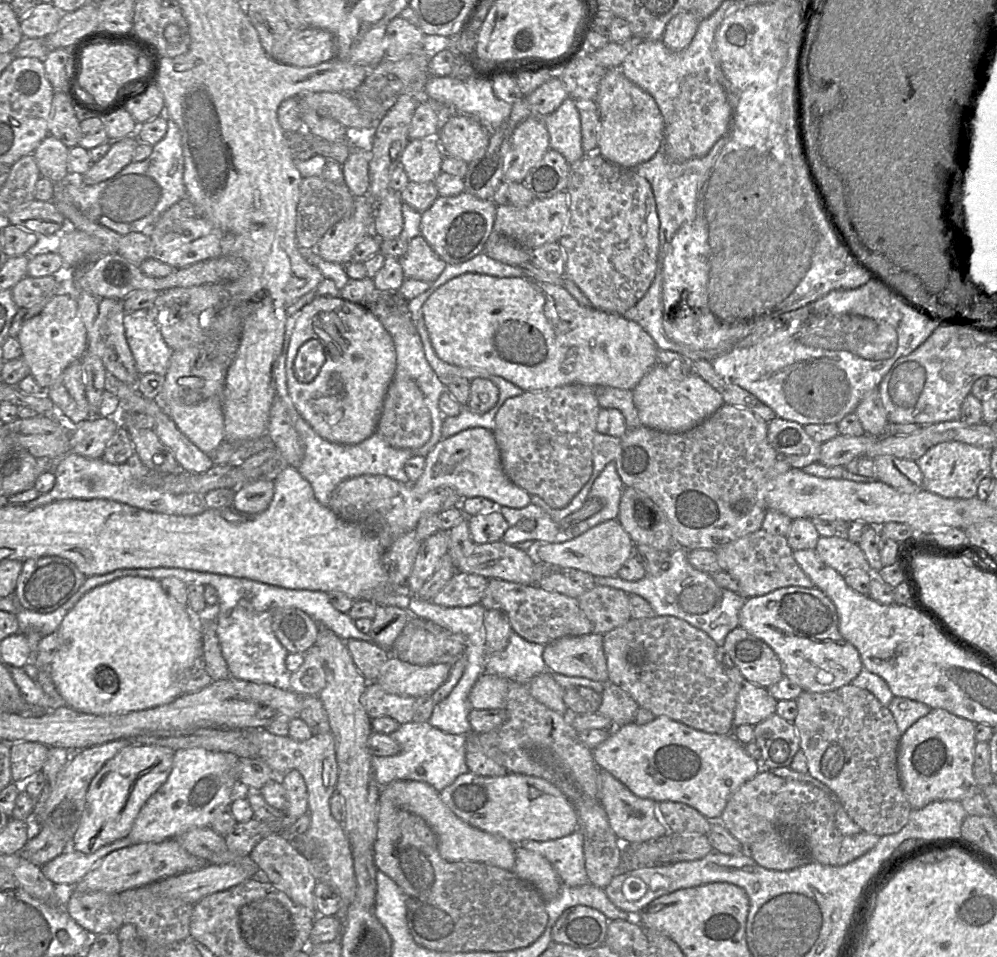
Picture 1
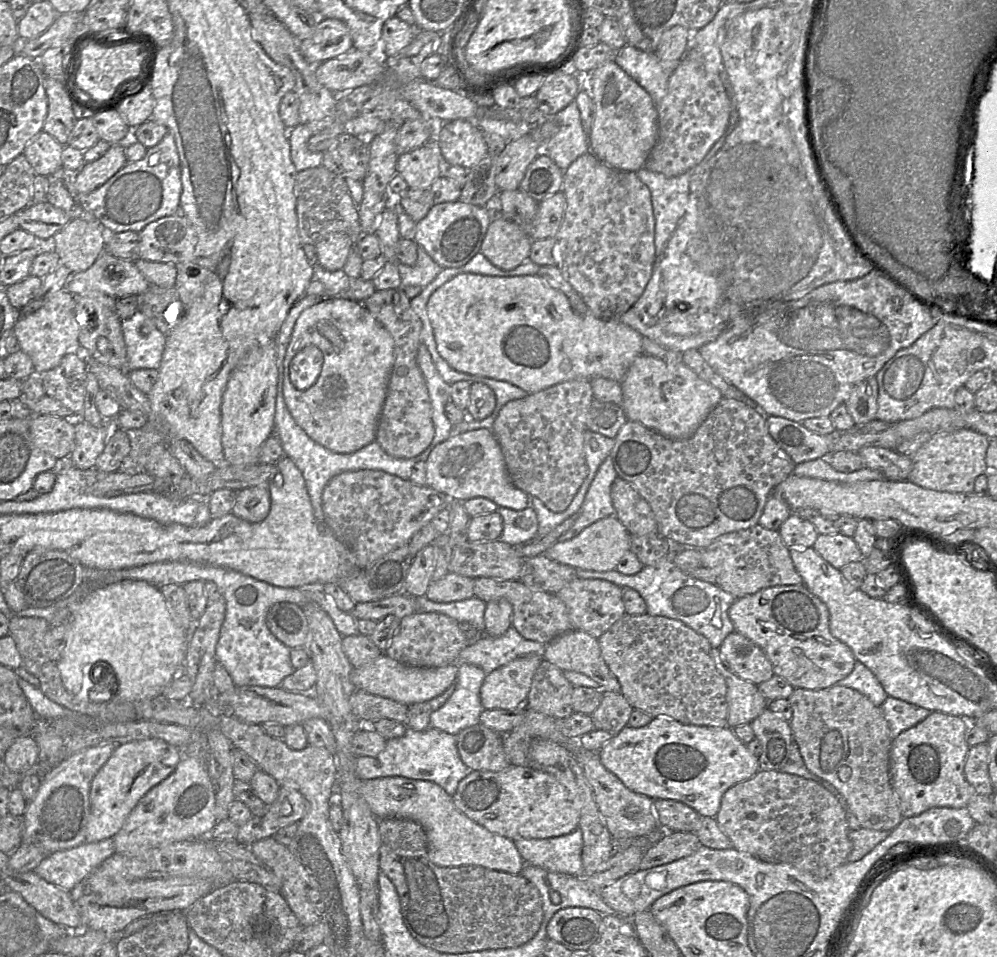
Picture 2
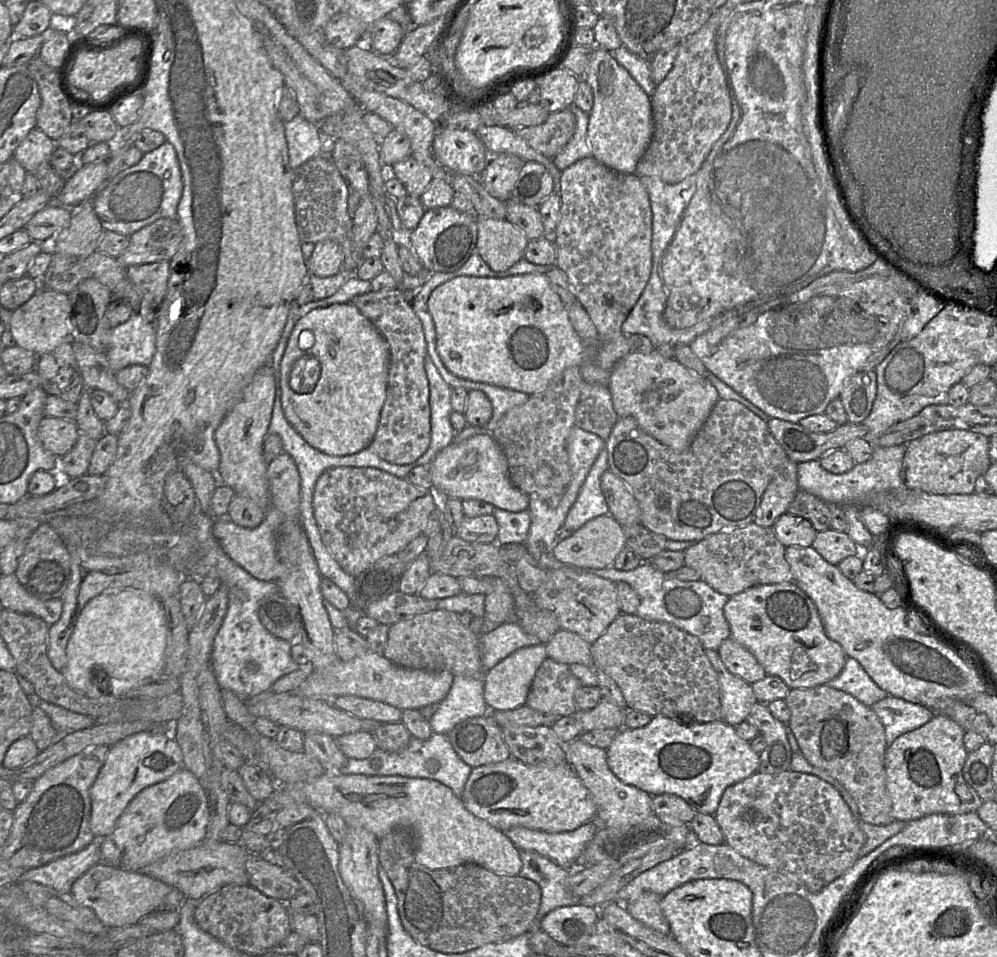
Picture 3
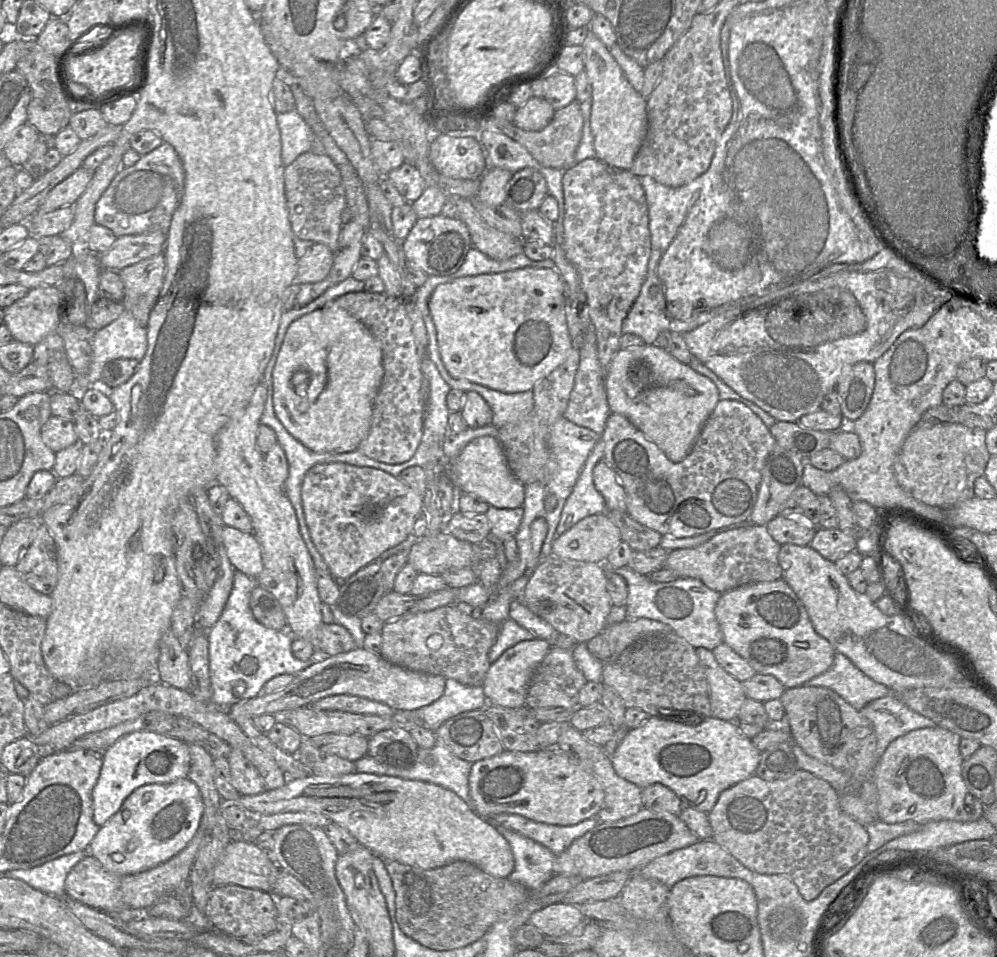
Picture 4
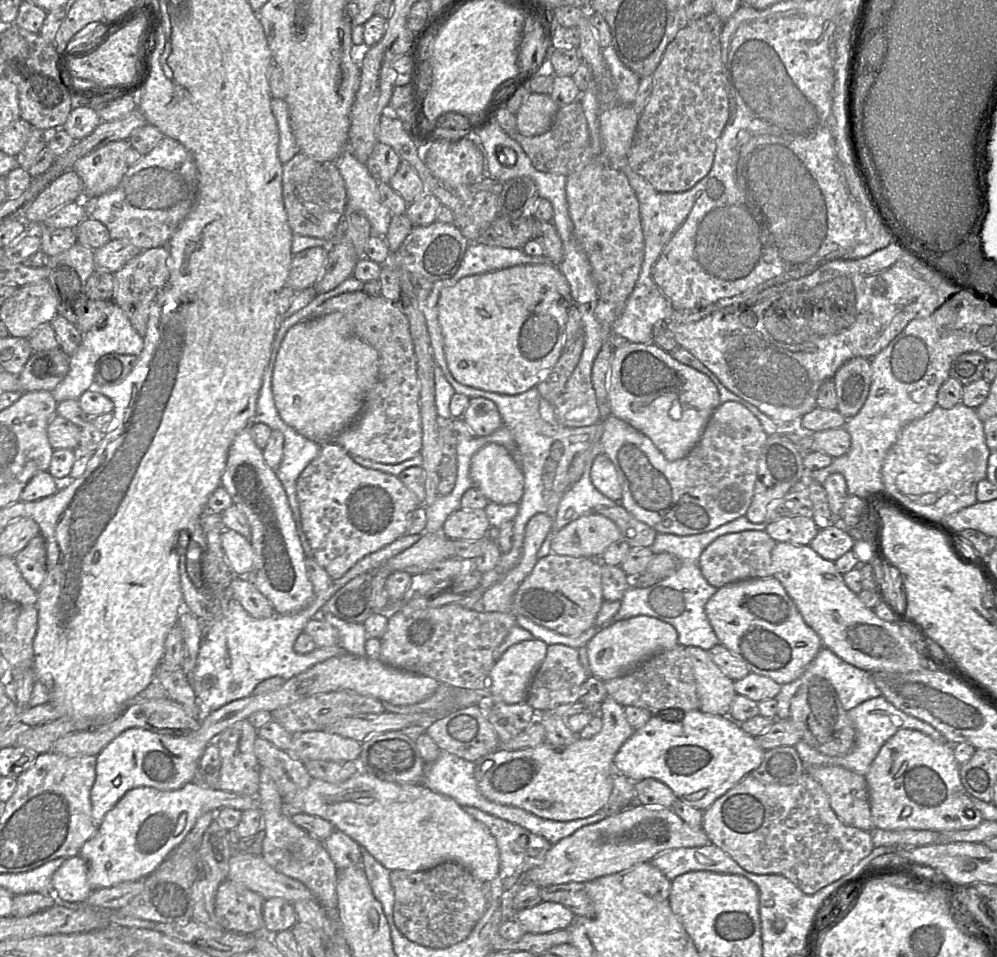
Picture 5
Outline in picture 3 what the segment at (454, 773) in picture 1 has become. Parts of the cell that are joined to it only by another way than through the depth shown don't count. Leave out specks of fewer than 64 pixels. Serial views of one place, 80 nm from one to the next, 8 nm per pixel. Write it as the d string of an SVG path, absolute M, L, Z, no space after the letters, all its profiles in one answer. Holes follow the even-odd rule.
M433 733L430 738L421 740L412 736L408 746L398 752L390 752L377 748L366 759L348 758L342 772L348 774L363 774L368 776L405 776L413 778L428 778L441 782L461 798L465 784L472 771L453 749L447 735Z

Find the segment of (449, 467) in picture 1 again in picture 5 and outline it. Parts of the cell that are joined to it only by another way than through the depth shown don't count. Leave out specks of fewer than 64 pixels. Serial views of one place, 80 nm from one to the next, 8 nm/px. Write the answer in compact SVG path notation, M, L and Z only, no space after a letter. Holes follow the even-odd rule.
M489 443L471 458L470 476L473 486L489 502L500 505L518 504L524 493L524 476L509 450Z

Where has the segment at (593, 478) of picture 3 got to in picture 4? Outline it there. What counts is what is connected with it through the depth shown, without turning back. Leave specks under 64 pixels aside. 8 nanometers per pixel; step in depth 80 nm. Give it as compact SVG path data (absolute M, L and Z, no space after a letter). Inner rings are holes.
M599 440L587 457L573 490L564 504L555 537L562 535L588 516L606 514L608 511L604 497L595 488L593 482L593 469L602 460L604 460L604 443Z

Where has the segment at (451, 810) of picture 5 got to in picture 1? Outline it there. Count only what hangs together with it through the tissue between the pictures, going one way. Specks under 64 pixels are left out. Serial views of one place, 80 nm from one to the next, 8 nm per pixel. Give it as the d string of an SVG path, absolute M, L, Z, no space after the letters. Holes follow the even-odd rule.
M396 780L381 788L379 800L388 800L395 806L422 817L437 834L439 853L446 861L482 862L512 872L516 845L499 835L485 832L461 820L444 804L439 791L430 784Z

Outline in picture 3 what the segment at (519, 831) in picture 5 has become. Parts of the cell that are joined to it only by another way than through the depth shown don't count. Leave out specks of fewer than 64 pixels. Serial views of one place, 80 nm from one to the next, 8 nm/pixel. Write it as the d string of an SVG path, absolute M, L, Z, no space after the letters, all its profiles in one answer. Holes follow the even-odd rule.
M519 850L522 861L522 868L519 876L534 881L541 890L541 902L538 913L532 923L532 926L538 926L540 919L543 919L552 910L558 907L572 906L579 904L579 899L567 891L567 879L573 869L562 868L552 860L538 854L534 851Z

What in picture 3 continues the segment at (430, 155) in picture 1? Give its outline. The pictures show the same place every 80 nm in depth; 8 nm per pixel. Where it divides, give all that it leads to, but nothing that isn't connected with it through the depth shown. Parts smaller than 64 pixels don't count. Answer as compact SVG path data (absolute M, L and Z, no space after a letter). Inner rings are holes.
M412 156L393 165L388 176L397 178L407 194L415 197L420 197L434 180L431 171Z

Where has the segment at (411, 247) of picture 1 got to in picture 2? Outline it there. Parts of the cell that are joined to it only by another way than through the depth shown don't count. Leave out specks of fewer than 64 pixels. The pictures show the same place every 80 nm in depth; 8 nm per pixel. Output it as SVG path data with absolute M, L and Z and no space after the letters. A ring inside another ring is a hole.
M420 246L417 249L417 261L413 266L397 264L401 287L418 286L424 288L443 270Z

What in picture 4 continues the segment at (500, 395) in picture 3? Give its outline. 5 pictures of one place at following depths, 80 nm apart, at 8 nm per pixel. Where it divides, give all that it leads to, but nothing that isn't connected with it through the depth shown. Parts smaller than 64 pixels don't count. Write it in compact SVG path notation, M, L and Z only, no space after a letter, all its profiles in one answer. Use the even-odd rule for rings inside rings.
M474 385L474 389L489 404L493 413L491 425L497 428L523 420L534 407L533 390L504 393L482 385Z

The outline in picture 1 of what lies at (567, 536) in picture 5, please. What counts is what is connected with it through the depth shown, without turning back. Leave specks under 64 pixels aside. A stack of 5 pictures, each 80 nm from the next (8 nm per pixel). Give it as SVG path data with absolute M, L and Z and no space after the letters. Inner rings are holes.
M618 520L602 522L584 534L563 543L542 543L534 552L535 558L543 563L563 568L572 568L593 576L613 577L623 564L634 555L635 544Z

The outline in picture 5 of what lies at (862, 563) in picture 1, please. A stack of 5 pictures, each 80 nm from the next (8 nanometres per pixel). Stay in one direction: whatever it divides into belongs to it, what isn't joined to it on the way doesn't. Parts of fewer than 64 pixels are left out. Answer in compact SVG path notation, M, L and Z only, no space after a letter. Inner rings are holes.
M829 527L819 530L810 542L810 547L823 559L835 562L842 555L851 551L855 540L844 527Z

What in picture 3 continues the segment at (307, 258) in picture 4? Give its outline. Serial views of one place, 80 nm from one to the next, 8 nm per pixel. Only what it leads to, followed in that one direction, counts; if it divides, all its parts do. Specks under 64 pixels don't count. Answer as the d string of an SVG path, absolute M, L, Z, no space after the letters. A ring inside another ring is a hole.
M326 239L315 244L306 265L310 275L326 278L341 272L342 263L343 251L340 245L333 240Z

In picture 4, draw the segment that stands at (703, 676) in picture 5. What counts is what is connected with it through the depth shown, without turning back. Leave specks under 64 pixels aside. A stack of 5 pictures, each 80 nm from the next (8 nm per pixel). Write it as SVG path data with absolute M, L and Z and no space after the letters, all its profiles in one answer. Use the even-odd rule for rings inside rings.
M696 648L696 653L704 667L710 689L711 717L736 721L747 698L742 683L720 666L711 650Z

